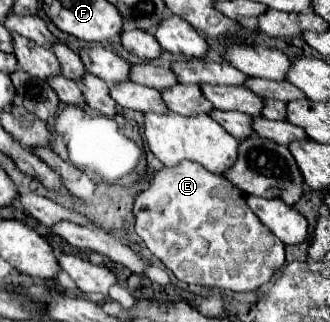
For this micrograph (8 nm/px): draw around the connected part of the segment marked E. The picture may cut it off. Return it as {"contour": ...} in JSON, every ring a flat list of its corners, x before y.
{"contour":[[182,160,176,166,162,166,154,172,148,188,134,196,132,212,136,218,136,234,144,240,148,250,186,284,226,288,234,292,256,290,284,264,284,244,254,216,246,204,244,192,224,180,224,176,216,176,196,162]]}

